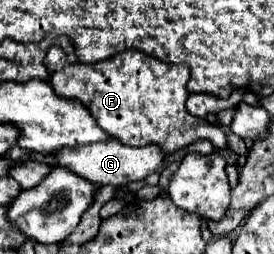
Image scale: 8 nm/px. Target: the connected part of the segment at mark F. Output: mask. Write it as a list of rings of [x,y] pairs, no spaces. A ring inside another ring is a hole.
[[[51,47],[43,63],[49,71],[49,83],[55,93],[79,101],[97,125],[123,145],[159,145],[165,155],[173,155],[201,139],[209,139],[215,149],[227,147],[227,137],[219,127],[185,109],[189,97],[185,89],[189,71],[183,65],[163,63],[151,55],[143,55],[141,51],[123,51],[123,55],[115,55],[115,59],[105,59],[103,63],[93,65],[67,63],[67,57],[59,47]]]

